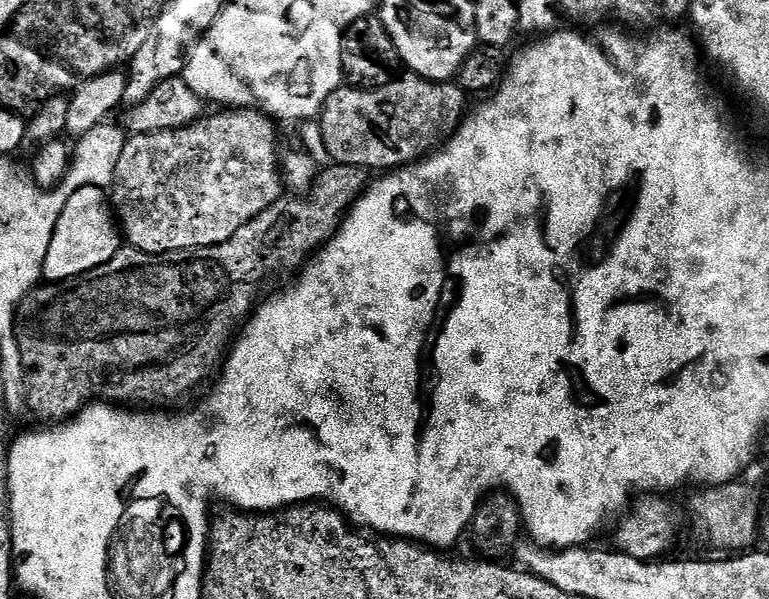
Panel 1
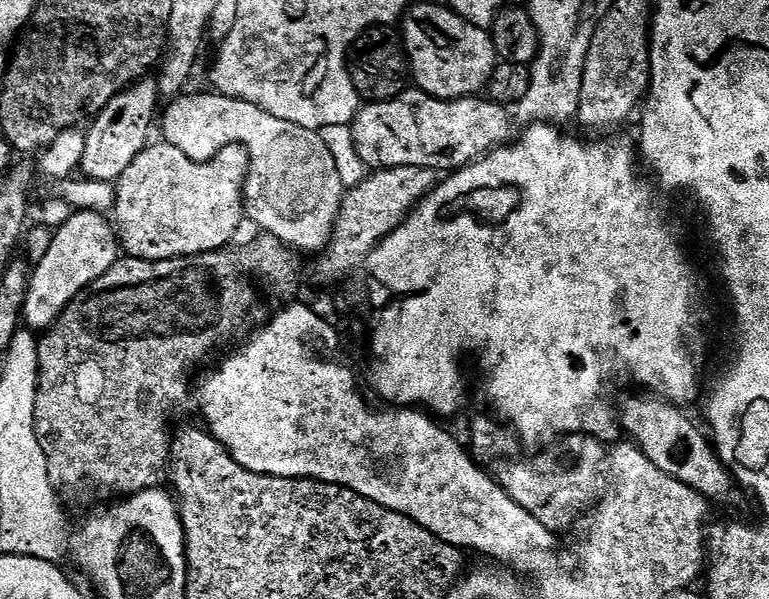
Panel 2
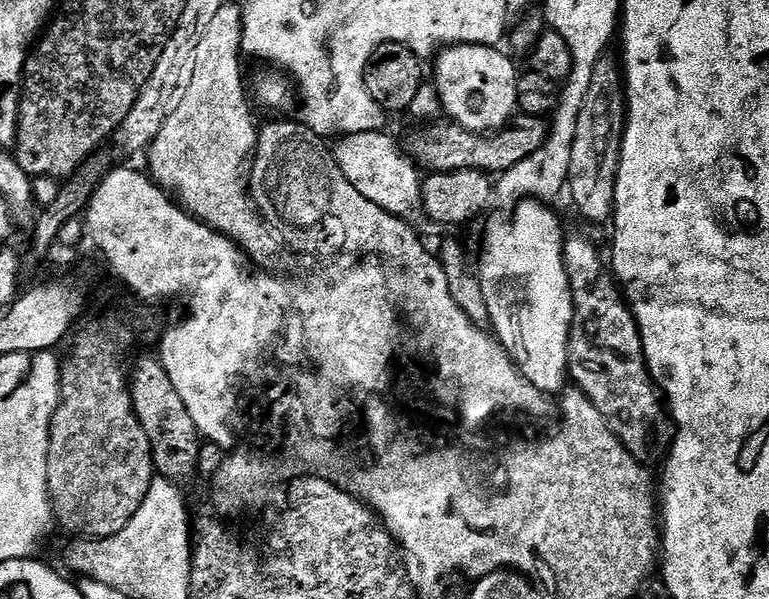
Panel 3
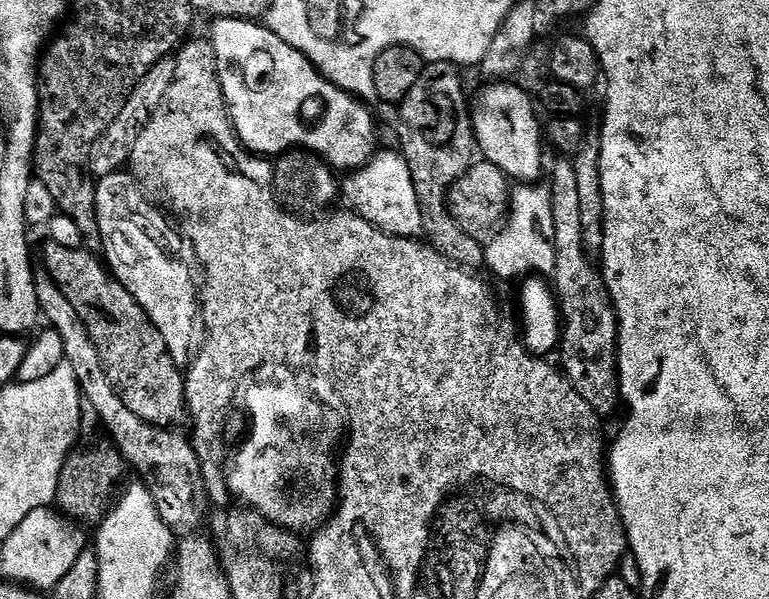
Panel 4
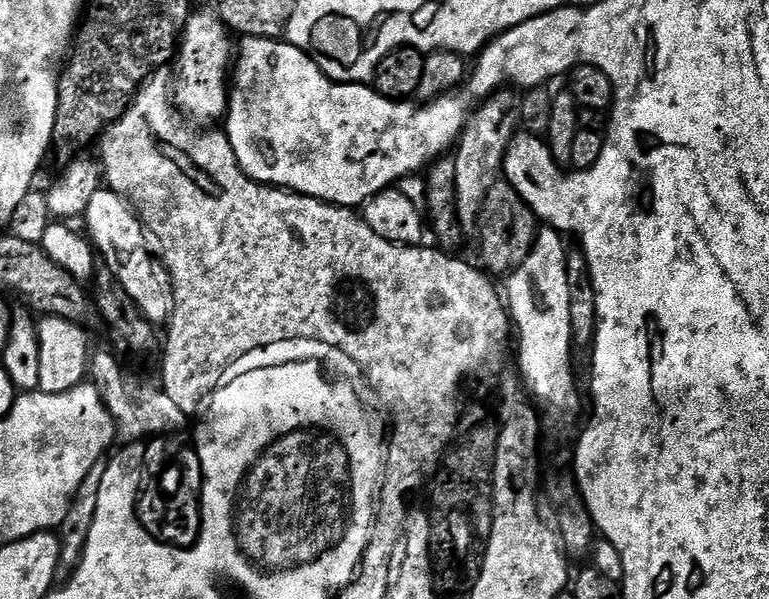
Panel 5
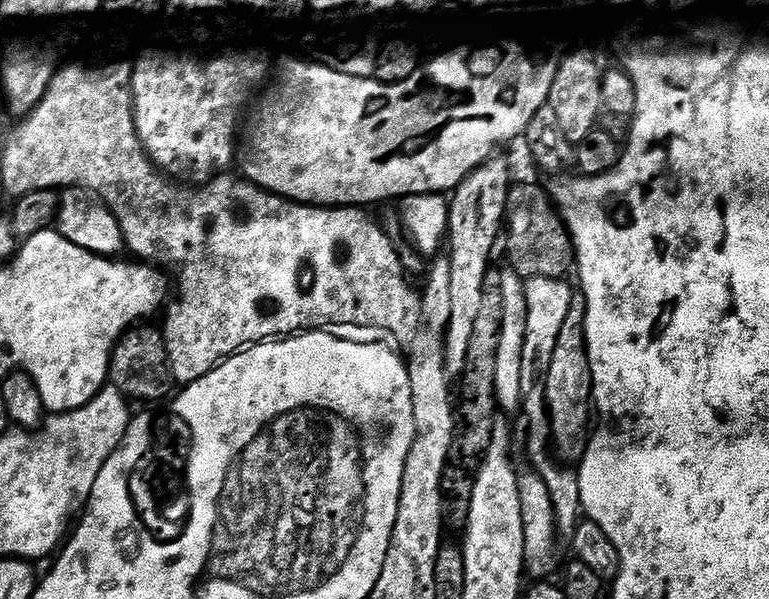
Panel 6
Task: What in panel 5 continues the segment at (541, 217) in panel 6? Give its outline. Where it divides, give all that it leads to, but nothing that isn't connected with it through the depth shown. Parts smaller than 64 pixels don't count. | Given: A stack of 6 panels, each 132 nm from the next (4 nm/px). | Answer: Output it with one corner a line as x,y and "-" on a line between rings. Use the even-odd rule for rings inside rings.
499,182
489,190
480,212
480,220
478,227
478,235
480,234
480,256
484,259
483,267
489,273
504,272
503,274
511,274
533,255
532,247
536,244
536,227
538,221
535,214
530,210
530,206
518,193
516,193
511,184
507,182

